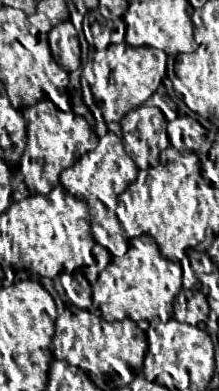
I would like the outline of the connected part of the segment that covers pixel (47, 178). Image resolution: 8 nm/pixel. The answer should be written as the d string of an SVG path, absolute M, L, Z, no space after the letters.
M51 100L37 102L23 110L27 120L27 143L19 161L19 172L29 192L49 194L59 184L61 170L69 168L77 160L77 152L91 152L97 146L97 134L89 128L85 118L73 112L61 112Z

